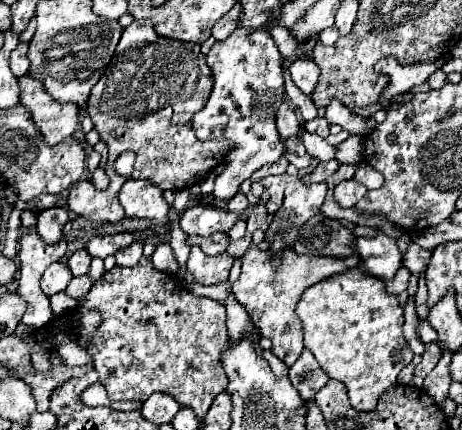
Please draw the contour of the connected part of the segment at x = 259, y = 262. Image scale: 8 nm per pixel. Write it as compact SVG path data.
M250 247L246 251L246 257L242 257L242 273L238 281L232 285L234 297L238 303L246 307L250 317L254 319L256 327L260 329L262 337L268 337L272 341L272 353L282 359L288 367L294 365L294 361L300 357L304 345L302 345L302 327L294 313L298 299L302 297L304 289L324 281L336 273L342 273L346 269L358 267L360 257L308 257L308 255L296 255L294 251L284 251L284 261L278 269L270 265L270 253L260 251L258 247Z

